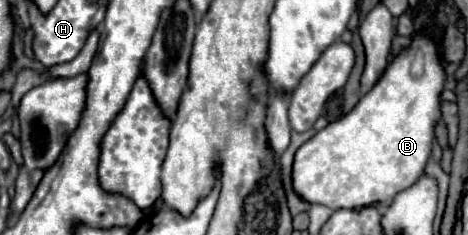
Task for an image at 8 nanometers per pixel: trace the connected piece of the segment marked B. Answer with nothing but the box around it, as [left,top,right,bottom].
[291,33,443,209]

